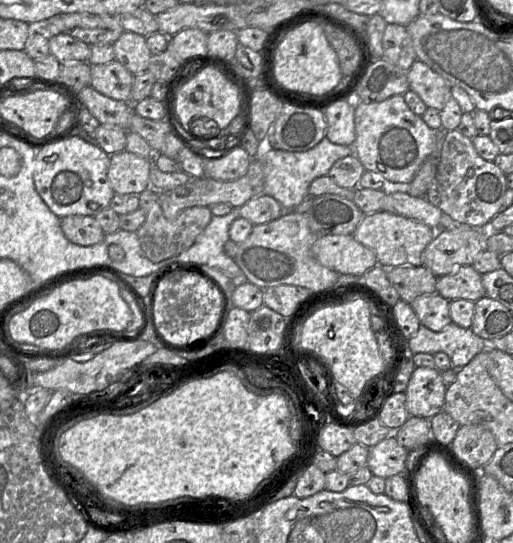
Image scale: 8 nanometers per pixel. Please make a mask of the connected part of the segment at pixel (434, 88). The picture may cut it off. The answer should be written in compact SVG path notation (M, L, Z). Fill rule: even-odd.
M415 60L407 71L409 89L415 92L427 107L441 111L451 97L449 83L420 60Z

